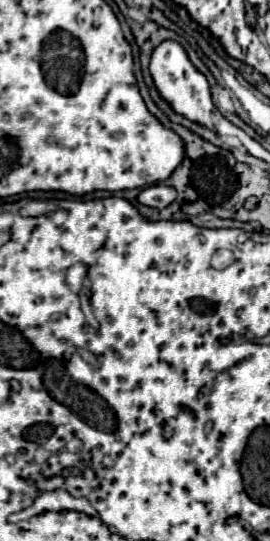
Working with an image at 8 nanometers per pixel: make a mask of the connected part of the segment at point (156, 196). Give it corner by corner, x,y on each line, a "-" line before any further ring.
153,185
141,191
141,203
157,209
163,209
167,207
167,203
173,203
175,197
177,197
177,191
167,185

